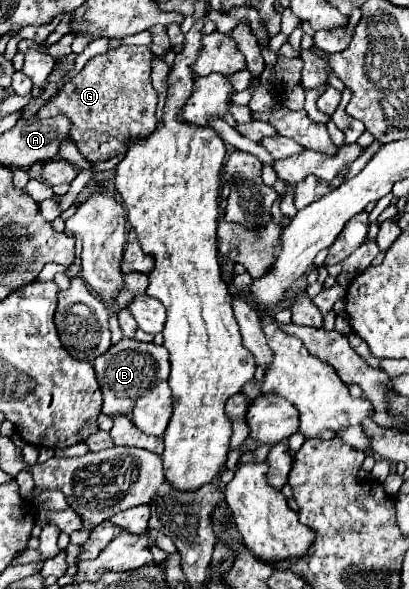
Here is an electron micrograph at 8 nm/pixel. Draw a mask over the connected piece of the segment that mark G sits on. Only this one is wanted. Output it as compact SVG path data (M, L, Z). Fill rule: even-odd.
M121 45L103 55L95 55L87 61L85 69L69 81L69 93L39 109L39 117L67 115L73 123L71 139L79 153L95 163L109 161L119 153L127 151L131 139L143 139L157 127L155 119L157 91L151 85L151 51L149 47Z

